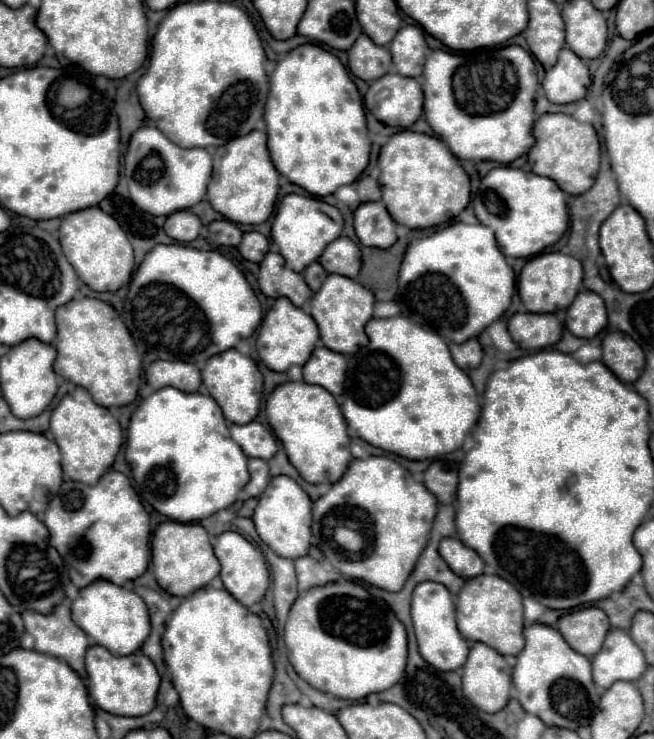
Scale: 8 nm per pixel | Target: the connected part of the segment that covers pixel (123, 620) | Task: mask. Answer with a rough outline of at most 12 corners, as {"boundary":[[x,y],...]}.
{"boundary":[[108,580],[82,588],[72,620],[114,656],[150,634],[136,592]]}

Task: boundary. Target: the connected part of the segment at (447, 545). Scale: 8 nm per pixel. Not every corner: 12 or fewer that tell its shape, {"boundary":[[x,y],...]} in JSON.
{"boundary":[[458,538],[440,542],[440,556],[458,576],[484,570],[482,558]]}

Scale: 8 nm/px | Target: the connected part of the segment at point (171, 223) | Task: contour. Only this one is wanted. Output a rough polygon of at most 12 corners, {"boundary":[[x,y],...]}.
{"boundary":[[188,210],[170,214],[164,232],[178,242],[192,242],[202,228]]}

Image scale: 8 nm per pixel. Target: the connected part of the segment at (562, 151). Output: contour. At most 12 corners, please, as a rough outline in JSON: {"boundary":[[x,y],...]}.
{"boundary":[[542,114],[528,166],[566,194],[596,180],[600,142],[590,124]]}

